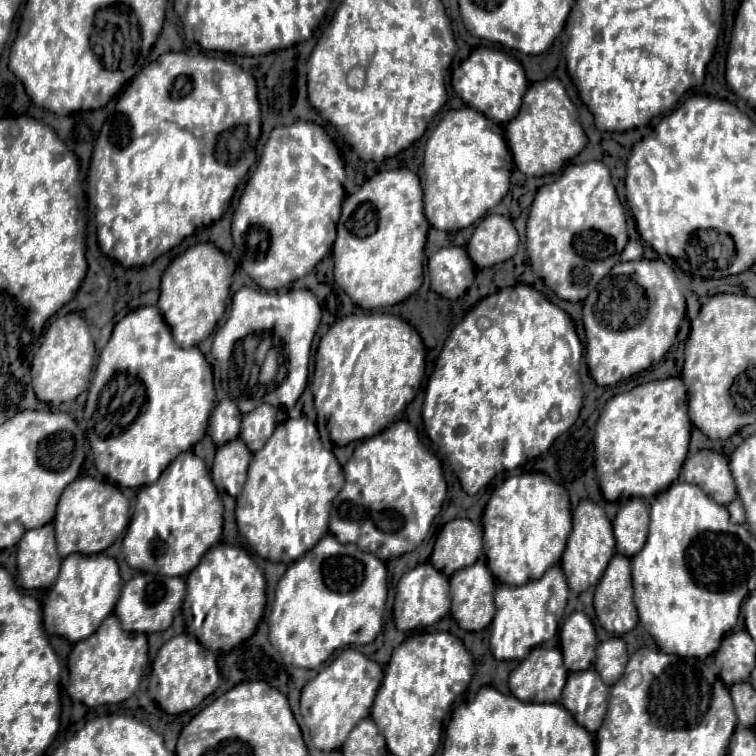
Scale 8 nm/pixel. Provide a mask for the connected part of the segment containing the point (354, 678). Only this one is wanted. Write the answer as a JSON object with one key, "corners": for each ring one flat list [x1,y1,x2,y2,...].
{"corners":[[343,649,313,681,301,691,301,715,321,751,341,749,349,731,369,715,373,697,383,679,383,667,367,659,361,651]]}

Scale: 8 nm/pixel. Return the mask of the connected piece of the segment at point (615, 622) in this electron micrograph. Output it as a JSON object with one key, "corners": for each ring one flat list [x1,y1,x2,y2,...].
{"corners":[[617,553,611,559,595,589,593,605,599,623,607,633,623,635,637,625,629,557]]}

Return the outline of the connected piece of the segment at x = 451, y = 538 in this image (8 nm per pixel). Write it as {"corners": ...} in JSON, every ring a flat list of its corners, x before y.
{"corners":[[453,519,437,535,431,553,431,565,437,567,443,575,451,577,455,571,473,565,481,549,481,525,475,525,469,519]]}

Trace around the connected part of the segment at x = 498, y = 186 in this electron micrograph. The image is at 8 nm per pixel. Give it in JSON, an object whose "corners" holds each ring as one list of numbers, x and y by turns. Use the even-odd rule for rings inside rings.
{"corners":[[463,107,457,111,449,111,441,123,433,129,427,139,424,159,417,173,423,191,423,211,431,229,441,231,457,231,473,225,479,217,483,217,491,207,495,207,509,191,509,179,513,169,513,159,507,143,505,143,504,126,481,115,471,107]]}

